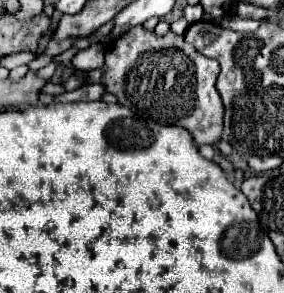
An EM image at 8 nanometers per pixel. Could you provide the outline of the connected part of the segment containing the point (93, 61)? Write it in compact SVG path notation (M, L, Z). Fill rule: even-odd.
M100 43L98 45L90 45L84 51L78 51L76 57L72 59L74 69L84 69L84 71L98 69L104 63L104 51L106 51L106 47L100 45Z

